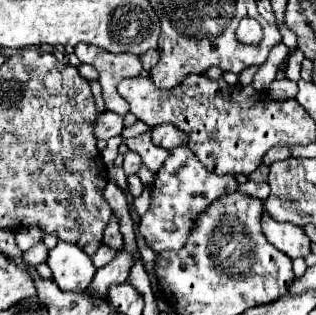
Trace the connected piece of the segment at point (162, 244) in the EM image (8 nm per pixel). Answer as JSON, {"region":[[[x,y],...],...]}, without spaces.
{"region":[[[177,147],[171,151],[171,157],[167,159],[167,163],[155,175],[151,207],[141,217],[139,231],[155,253],[181,249],[185,245],[185,241],[189,239],[189,231],[195,223],[195,217],[213,199],[233,193],[235,189],[237,189],[237,181],[233,175],[217,175],[217,173],[205,169],[189,147]]]}

